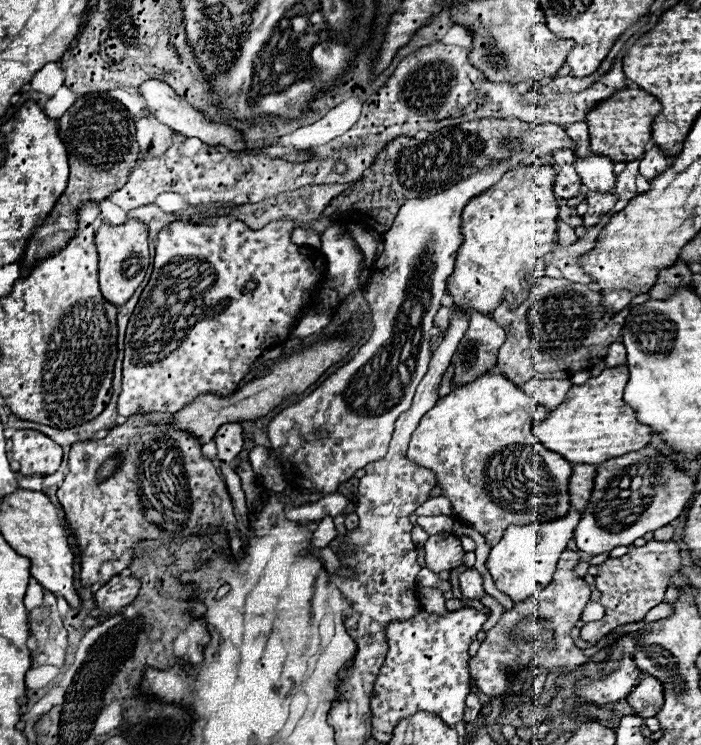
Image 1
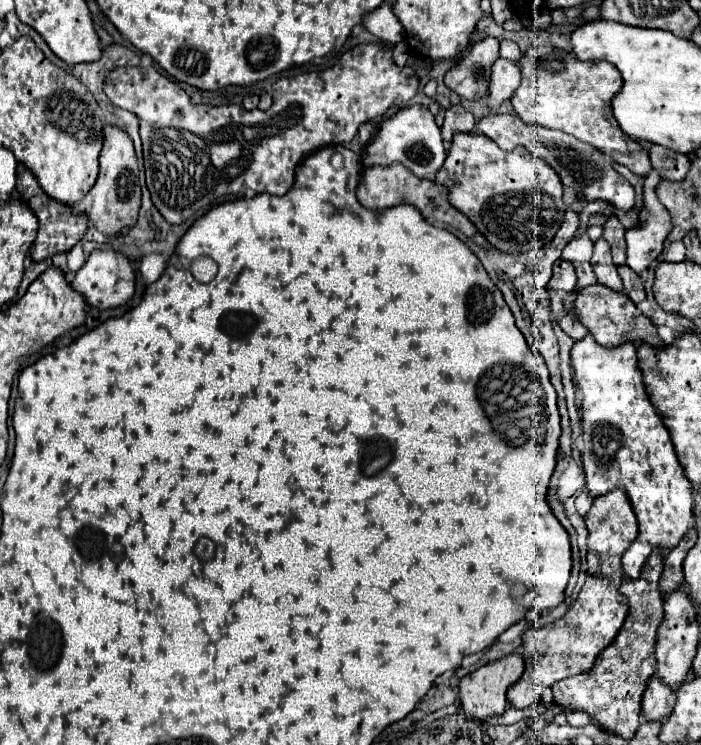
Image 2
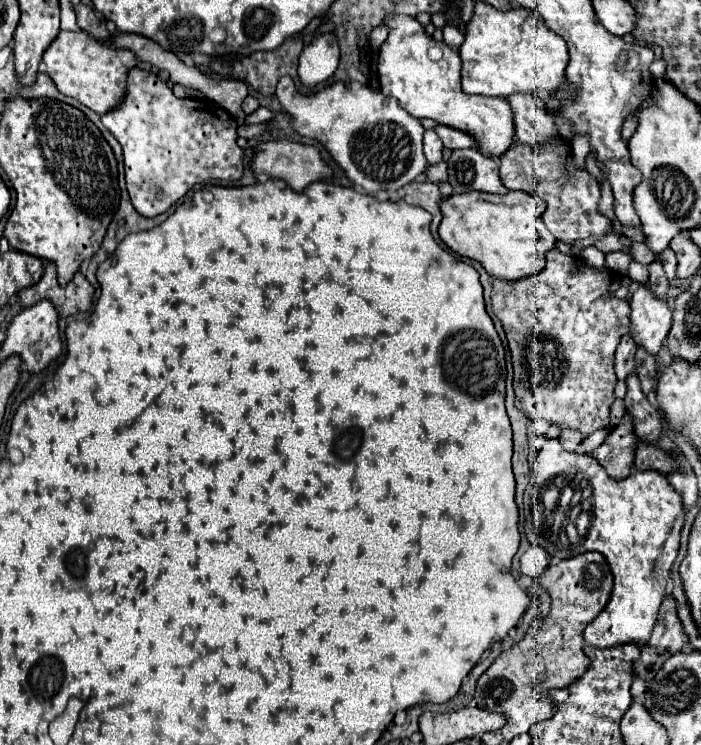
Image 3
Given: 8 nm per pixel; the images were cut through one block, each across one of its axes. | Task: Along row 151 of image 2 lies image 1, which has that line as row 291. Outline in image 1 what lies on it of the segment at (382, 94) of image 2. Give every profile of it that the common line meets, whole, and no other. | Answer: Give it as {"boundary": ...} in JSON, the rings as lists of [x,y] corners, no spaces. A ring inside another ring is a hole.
{"boundary":[[[222,216],[222,218],[210,218],[204,224],[186,224],[186,222],[172,222],[158,234],[156,242],[156,258],[154,258],[154,270],[152,278],[146,284],[134,314],[130,316],[128,328],[126,328],[126,340],[124,340],[124,376],[122,376],[122,392],[118,396],[118,414],[120,416],[130,416],[132,412],[168,412],[176,414],[184,406],[192,404],[198,396],[210,392],[214,396],[230,396],[238,382],[244,378],[244,374],[252,368],[252,364],[262,356],[262,352],[282,346],[300,316],[308,310],[312,304],[314,292],[318,284],[324,280],[324,270],[314,268],[314,262],[310,256],[302,254],[302,248],[290,242],[294,222],[292,220],[280,220],[280,222],[270,222],[262,230],[250,230],[246,224],[232,216]]]}

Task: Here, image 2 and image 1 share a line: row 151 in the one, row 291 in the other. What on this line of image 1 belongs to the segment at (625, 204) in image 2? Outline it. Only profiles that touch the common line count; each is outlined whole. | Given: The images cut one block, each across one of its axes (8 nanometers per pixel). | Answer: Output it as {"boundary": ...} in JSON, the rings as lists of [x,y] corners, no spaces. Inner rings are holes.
{"boundary":[[[540,276],[532,282],[528,300],[522,302],[518,308],[510,308],[514,304],[514,296],[504,292],[504,302],[492,312],[492,318],[506,330],[506,342],[500,346],[498,352],[498,370],[508,376],[518,386],[524,386],[532,376],[538,378],[558,378],[566,380],[572,378],[574,372],[596,366],[606,354],[608,346],[616,342],[620,336],[620,324],[612,322],[612,316],[606,308],[600,306],[600,288],[594,284],[572,284],[568,280],[556,280],[548,276]]]}

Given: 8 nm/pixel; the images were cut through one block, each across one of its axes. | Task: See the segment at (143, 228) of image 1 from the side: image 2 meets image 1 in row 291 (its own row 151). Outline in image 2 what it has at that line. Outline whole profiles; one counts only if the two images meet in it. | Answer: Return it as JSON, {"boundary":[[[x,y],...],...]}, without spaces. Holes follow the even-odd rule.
{"boundary":[[[104,124],[104,146],[100,152],[100,174],[94,184],[94,188],[72,206],[72,212],[80,214],[84,212],[90,222],[102,232],[102,234],[116,234],[124,228],[130,228],[138,220],[140,210],[140,184],[138,184],[138,158],[134,152],[134,144],[130,136],[112,124]]]}

